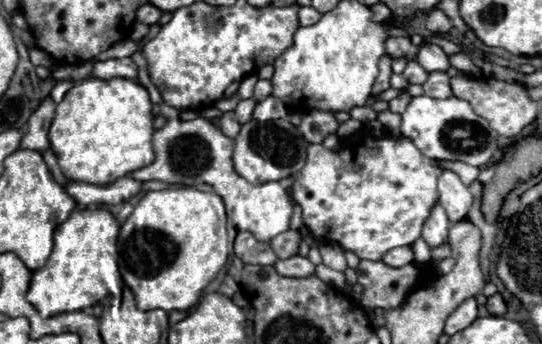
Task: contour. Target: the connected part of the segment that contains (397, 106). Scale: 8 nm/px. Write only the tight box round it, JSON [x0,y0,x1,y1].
[389,92,411,114]

